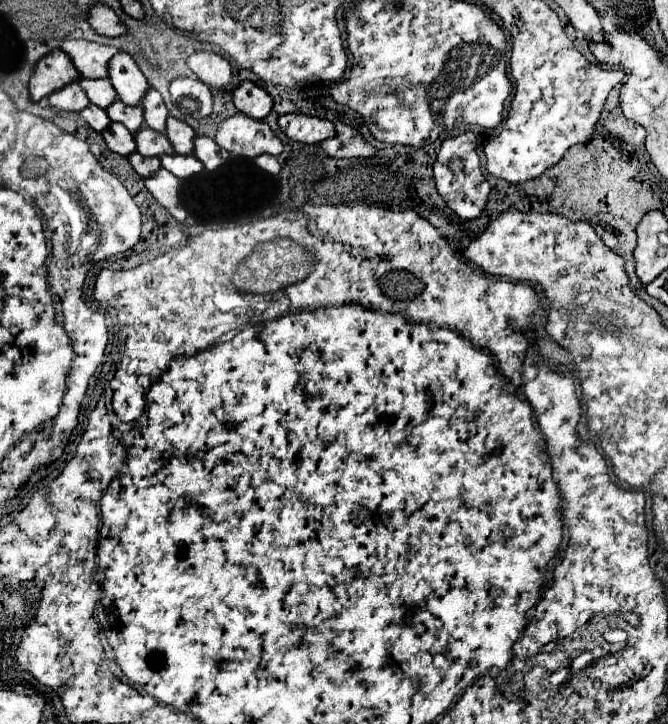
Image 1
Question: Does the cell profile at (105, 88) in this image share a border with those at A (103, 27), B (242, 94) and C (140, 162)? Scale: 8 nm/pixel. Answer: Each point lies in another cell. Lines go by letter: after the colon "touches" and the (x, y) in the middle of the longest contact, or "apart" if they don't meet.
A: apart
B: apart
C: apart

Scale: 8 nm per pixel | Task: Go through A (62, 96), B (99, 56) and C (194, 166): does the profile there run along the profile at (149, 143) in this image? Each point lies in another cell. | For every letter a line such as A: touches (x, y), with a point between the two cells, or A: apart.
A: apart
B: apart
C: touches (166, 154)

